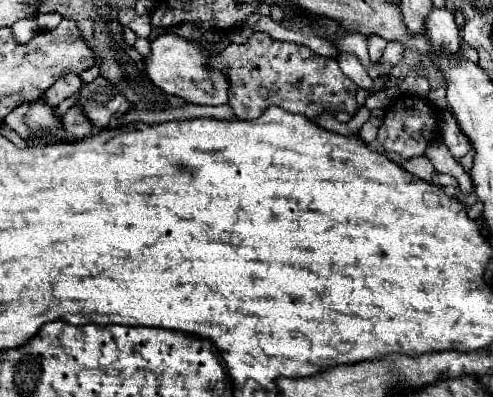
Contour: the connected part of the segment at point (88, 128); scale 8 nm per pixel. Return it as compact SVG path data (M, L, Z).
M70 108L64 114L62 124L64 124L64 130L74 138L86 138L86 136L94 134L94 126L82 114L78 114L78 108Z

